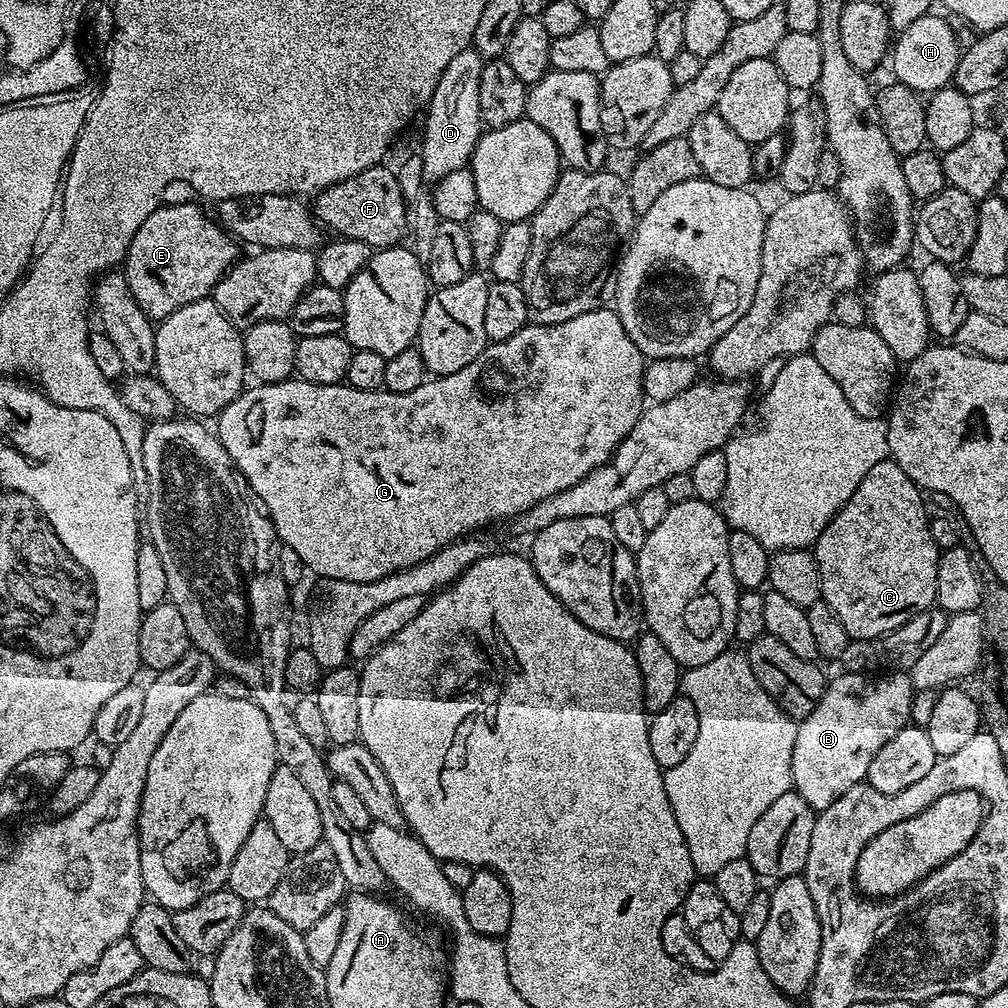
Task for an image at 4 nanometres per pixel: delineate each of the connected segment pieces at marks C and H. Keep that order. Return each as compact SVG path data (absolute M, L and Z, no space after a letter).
M889 458L878 462L862 482L858 490L834 514L832 521L822 530L814 545L818 562L818 574L822 578L822 598L838 614L846 634L854 640L879 640L888 632L898 630L914 614L936 604L938 586L938 558L941 549L930 538L930 512L924 509L922 490Z
M929 14L912 22L895 37L890 48L890 64L895 83L905 84L921 94L931 94L952 84L952 75L960 61L962 44L956 41L956 32L937 14Z

